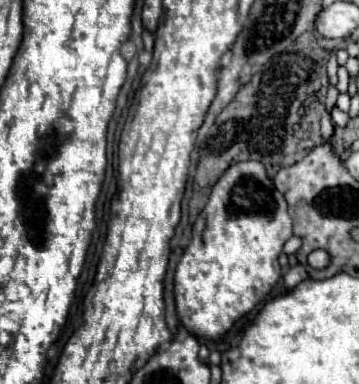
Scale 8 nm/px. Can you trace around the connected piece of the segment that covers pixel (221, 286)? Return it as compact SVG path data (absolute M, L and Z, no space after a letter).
M248 160L230 166L214 184L208 204L192 226L192 242L186 246L176 268L174 296L180 326L192 336L220 340L236 320L252 312L254 306L260 304L276 286L280 280L278 256L290 236L292 218L288 214L288 204L284 202L284 196L272 186L264 164Z

